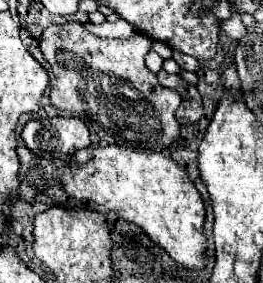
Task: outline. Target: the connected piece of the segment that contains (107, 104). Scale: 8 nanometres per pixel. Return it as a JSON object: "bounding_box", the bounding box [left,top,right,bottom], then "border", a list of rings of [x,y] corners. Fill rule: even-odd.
{"bounding_box":[38,21,182,151],"border":[[[70,21],[44,29],[38,43],[44,59],[52,69],[50,103],[62,111],[72,113],[74,117],[80,117],[88,129],[98,135],[100,141],[130,149],[168,151],[172,143],[180,139],[180,125],[174,111],[180,107],[182,97],[178,91],[162,87],[156,75],[144,65],[144,55],[152,47],[152,39],[144,37],[142,33],[134,35],[132,39],[102,39],[88,33],[80,21]]]}

